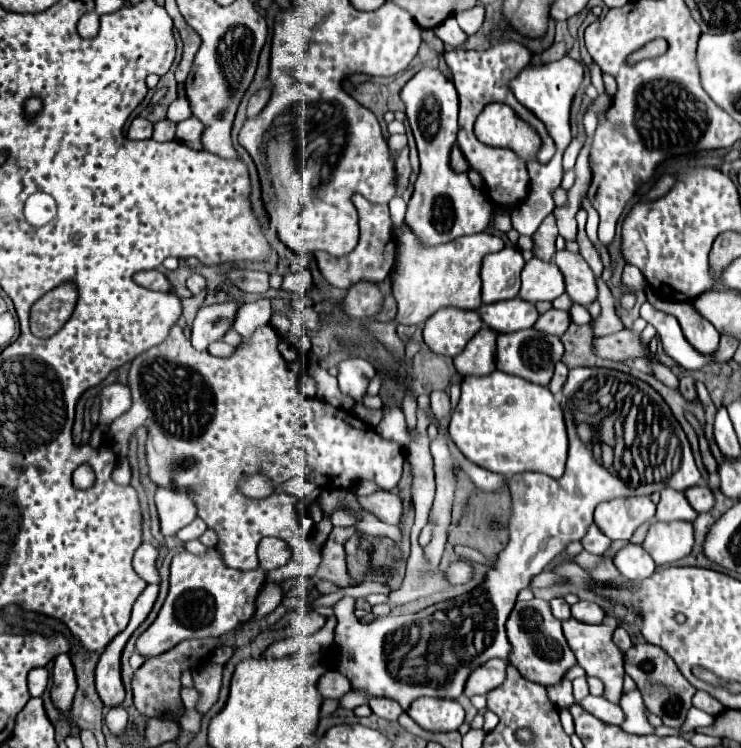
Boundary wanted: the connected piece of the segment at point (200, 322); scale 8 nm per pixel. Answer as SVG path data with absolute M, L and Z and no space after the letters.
M223 302L223 304L209 304L199 308L193 320L193 334L191 344L199 352L207 352L209 344L221 340L227 330L233 328L239 304L237 302Z

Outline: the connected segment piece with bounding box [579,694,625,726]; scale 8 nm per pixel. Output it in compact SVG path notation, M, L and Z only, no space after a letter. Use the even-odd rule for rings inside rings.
M587 696L585 700L579 702L587 712L591 712L593 716L597 716L599 720L607 722L607 724L615 724L621 726L625 722L625 712L621 710L619 704L609 702L607 698L597 698L597 696Z

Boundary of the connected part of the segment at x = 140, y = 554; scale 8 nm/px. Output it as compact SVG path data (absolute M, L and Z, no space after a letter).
M143 542L137 548L137 552L133 556L133 568L145 582L161 584L161 576L157 572L157 550L151 544Z

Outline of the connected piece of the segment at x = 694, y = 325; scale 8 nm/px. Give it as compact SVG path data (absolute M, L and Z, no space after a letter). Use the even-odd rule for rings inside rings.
M647 290L647 300L661 312L673 314L679 324L681 330L687 338L687 342L697 348L699 352L715 352L717 344L719 344L719 332L717 328L703 318L703 314L691 304L691 302L683 302L683 304L675 304L671 300L661 300L659 296L653 294L653 290Z

